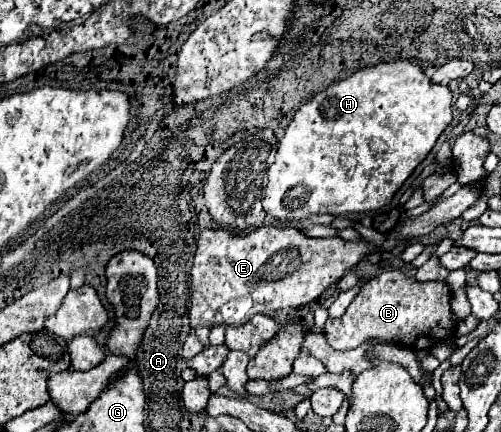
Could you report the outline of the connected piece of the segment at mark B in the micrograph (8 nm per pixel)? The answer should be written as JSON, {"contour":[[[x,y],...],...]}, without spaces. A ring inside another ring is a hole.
{"contour":[[[402,269],[382,271],[360,287],[342,319],[328,319],[324,327],[328,343],[336,349],[356,349],[358,345],[376,339],[378,343],[394,343],[414,351],[430,349],[434,343],[452,337],[460,323],[450,307],[452,291],[444,285],[444,281],[414,281],[414,277],[408,277]]]}

